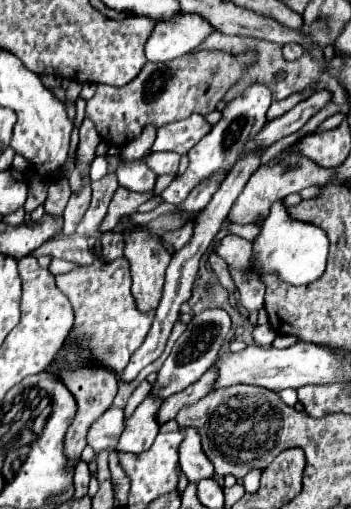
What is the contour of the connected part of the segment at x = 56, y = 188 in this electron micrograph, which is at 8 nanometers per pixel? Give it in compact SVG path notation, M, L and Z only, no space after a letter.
M59 178L59 180L51 182L49 184L49 196L47 196L45 204L43 204L45 206L45 214L61 218L69 196L71 196L71 190L69 190L69 184L67 184L65 178Z

